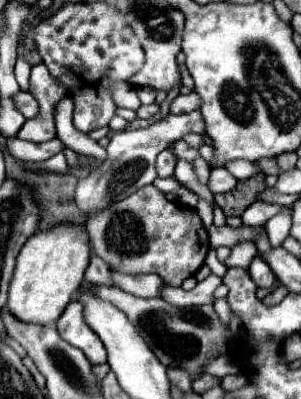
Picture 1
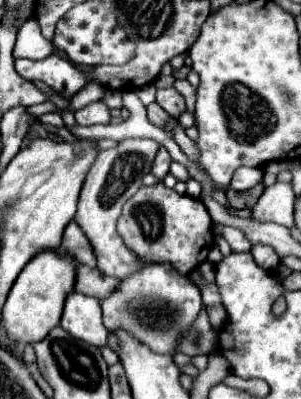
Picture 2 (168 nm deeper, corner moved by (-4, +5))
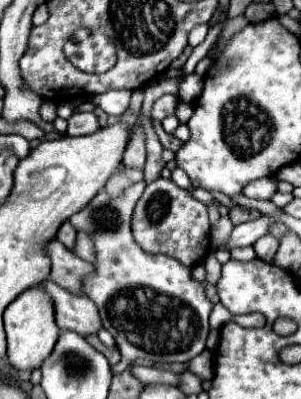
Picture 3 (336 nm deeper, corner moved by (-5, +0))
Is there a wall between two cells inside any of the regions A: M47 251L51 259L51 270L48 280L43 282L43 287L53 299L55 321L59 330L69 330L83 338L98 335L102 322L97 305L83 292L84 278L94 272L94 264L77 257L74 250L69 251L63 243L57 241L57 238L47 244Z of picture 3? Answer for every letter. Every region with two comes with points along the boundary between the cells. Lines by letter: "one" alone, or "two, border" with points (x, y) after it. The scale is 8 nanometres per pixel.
A: two, border (48, 280), (51, 279), (70, 292), (83, 295)

